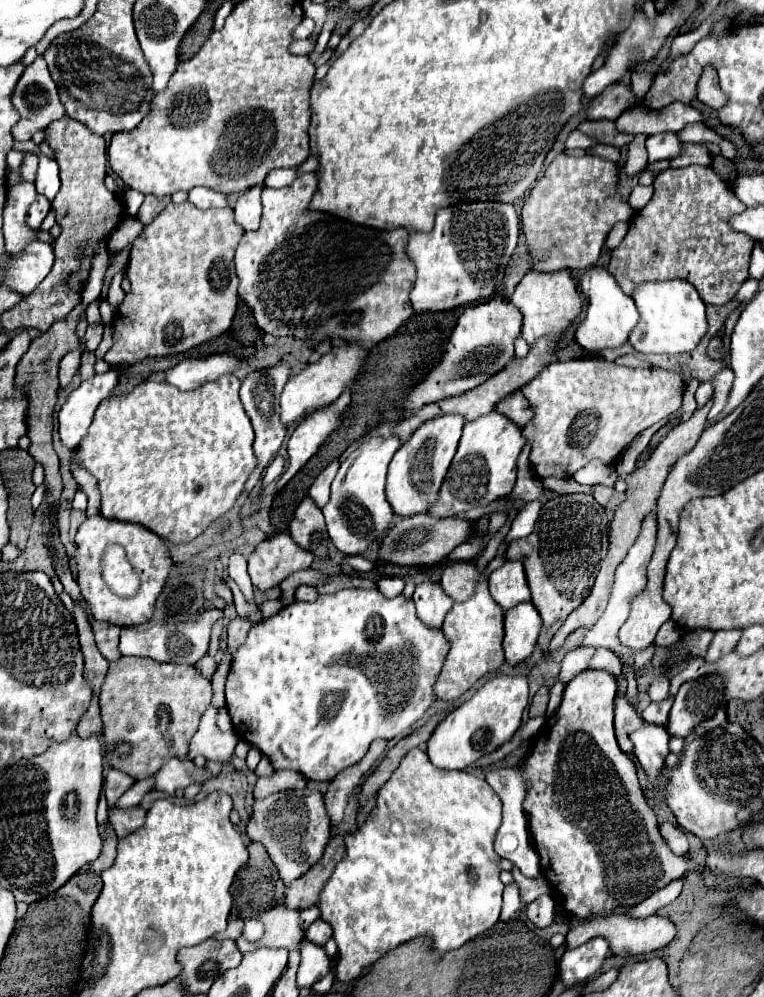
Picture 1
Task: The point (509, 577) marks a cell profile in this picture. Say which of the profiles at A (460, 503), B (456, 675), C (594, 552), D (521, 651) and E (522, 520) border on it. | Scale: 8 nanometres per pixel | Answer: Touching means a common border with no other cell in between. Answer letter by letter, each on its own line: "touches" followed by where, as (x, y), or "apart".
A: apart
B: touches (489, 589)
C: touches (524, 574)
D: touches (517, 604)
E: apart

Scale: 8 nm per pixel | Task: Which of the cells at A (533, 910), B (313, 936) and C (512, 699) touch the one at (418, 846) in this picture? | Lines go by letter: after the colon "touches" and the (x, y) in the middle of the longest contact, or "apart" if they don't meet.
A: apart
B: touches (329, 924)
C: touches (438, 766)

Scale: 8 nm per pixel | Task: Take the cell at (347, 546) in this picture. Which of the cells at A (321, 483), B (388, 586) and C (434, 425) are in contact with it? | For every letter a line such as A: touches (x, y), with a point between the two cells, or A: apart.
A: touches (330, 486)
B: apart
C: touches (386, 478)

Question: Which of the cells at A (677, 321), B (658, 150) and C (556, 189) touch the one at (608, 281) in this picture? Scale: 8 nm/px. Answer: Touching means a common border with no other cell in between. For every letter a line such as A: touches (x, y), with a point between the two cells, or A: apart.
A: touches (639, 317)
B: apart
C: touches (589, 267)

